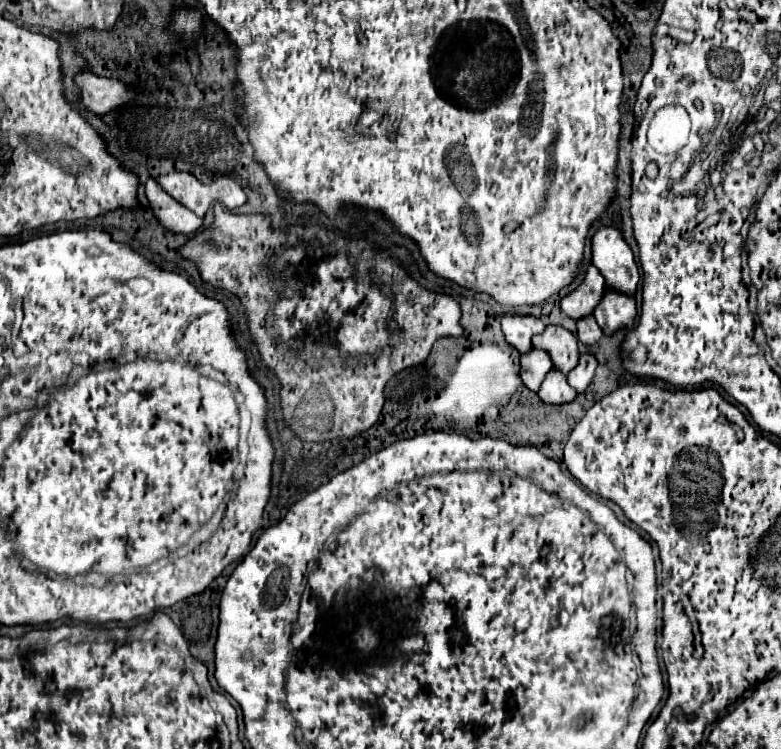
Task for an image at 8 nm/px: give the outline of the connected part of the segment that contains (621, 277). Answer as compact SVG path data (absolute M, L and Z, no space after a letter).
M601 225L591 237L591 249L593 265L605 277L607 287L633 295L639 283L639 269L635 267L631 247L625 243L621 231L617 227Z

